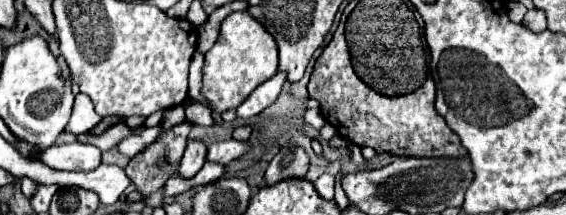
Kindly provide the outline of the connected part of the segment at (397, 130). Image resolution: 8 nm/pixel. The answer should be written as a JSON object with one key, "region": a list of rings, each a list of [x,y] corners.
{"region":[[[343,26],[333,32],[331,42],[325,46],[313,66],[309,80],[309,98],[319,102],[319,110],[337,134],[359,146],[371,146],[377,152],[389,152],[395,156],[417,158],[457,158],[465,156],[459,136],[447,126],[447,122],[435,110],[435,82],[431,76],[419,86],[419,90],[401,96],[385,96],[371,90],[353,70],[349,46],[343,34]]]}

